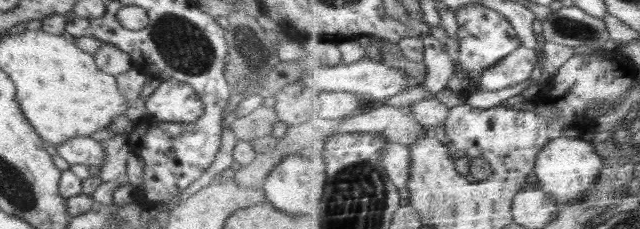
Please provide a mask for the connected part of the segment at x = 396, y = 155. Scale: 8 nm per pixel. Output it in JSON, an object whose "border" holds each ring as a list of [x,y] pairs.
{"border":[[[391,141],[391,144],[387,144],[387,152],[383,156],[383,161],[385,161],[391,181],[399,188],[408,187],[409,182],[411,182],[411,167],[413,164],[411,148],[405,144]]]}

